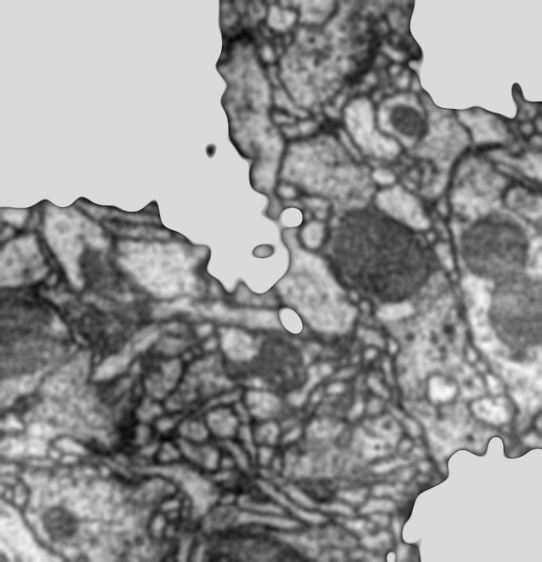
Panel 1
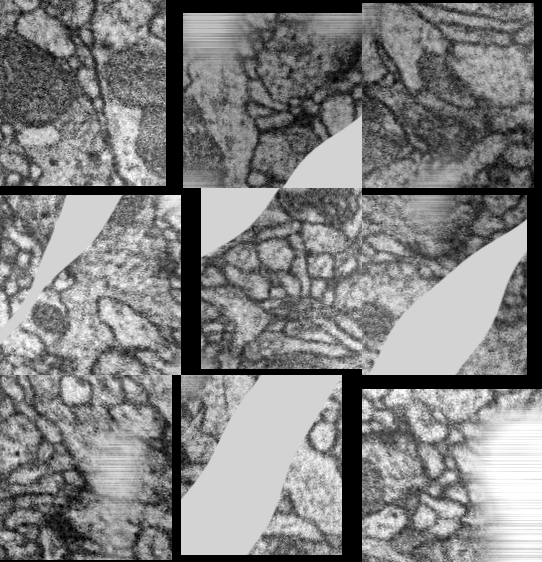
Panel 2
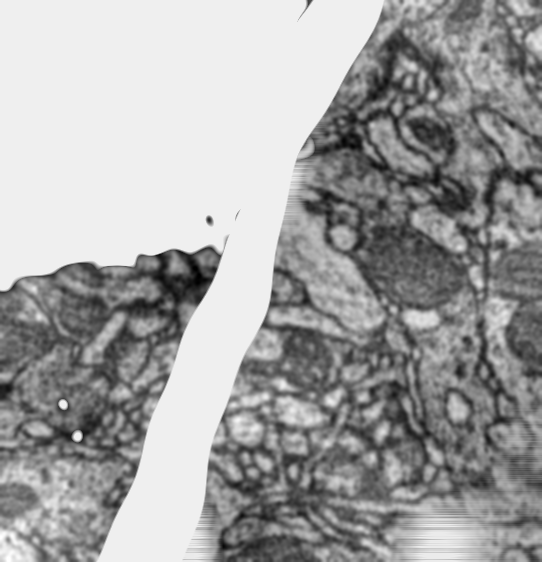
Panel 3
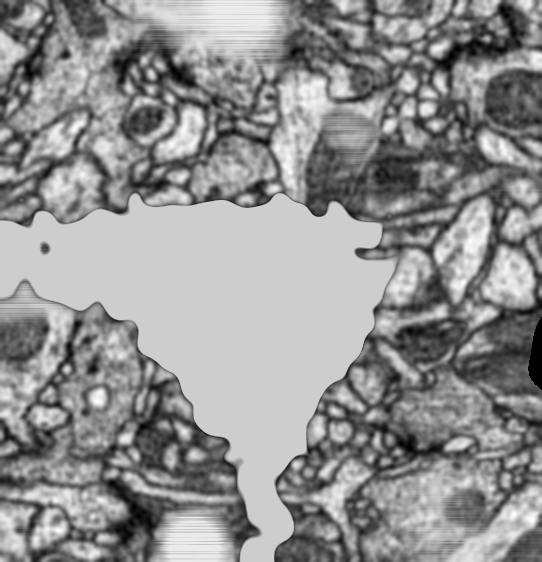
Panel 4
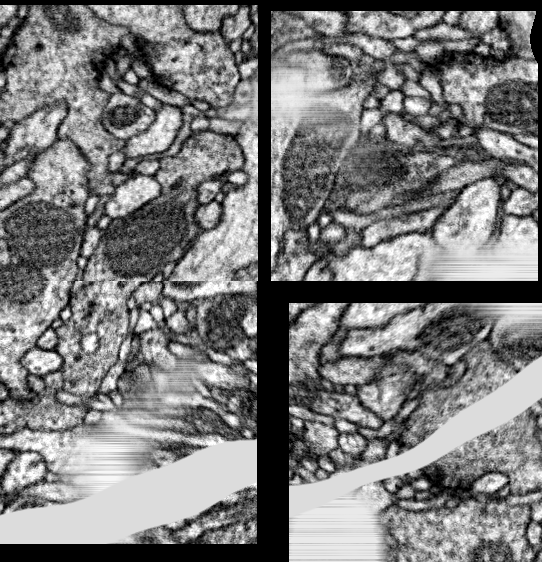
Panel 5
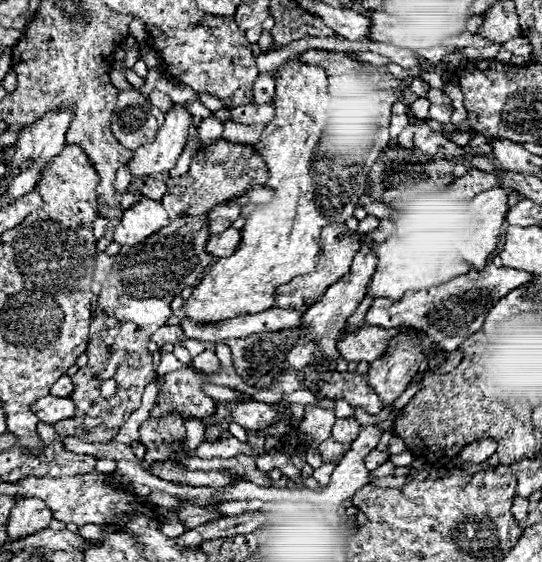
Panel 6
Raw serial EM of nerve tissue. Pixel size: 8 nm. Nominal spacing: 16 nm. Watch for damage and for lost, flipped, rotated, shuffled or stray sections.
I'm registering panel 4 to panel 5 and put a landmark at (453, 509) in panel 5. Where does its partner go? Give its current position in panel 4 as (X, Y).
(427, 468)

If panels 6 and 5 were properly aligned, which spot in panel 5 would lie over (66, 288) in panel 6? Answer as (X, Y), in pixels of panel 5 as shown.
(53, 264)

